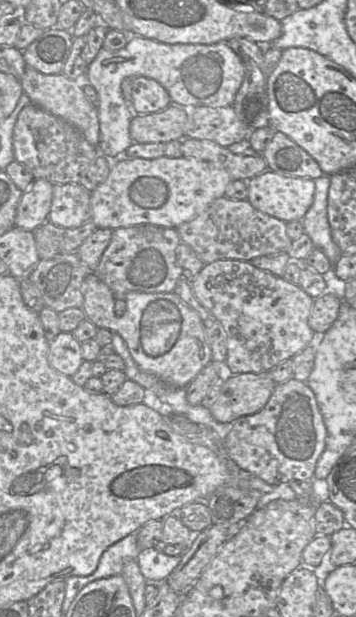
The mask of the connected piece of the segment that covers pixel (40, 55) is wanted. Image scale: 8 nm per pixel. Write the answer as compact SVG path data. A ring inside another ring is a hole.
M50 28L23 50L27 67L44 74L60 74L71 52L71 30Z

